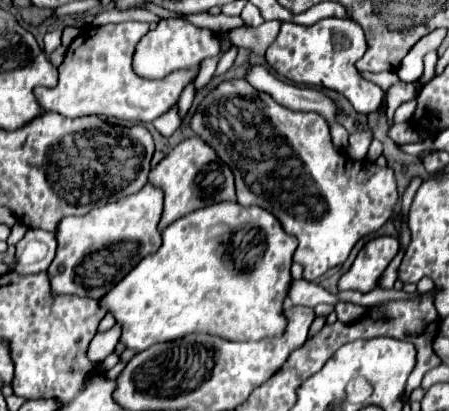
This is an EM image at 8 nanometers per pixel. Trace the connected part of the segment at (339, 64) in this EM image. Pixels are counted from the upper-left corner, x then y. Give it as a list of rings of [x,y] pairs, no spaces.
[[[325,18],[311,26],[285,22],[275,42],[267,48],[267,64],[275,68],[277,74],[293,80],[295,84],[331,88],[343,94],[357,112],[369,114],[379,108],[385,92],[377,84],[361,78],[353,66],[357,58],[365,54],[365,50],[367,46],[363,30],[349,18]]]

